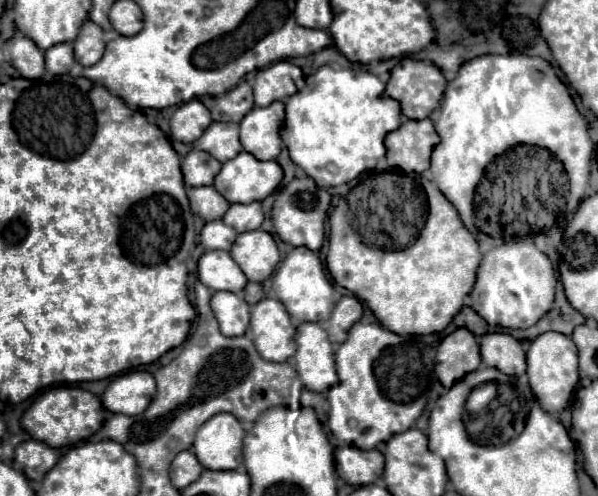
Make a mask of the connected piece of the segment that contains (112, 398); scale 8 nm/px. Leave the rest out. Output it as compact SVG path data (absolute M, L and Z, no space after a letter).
M127 371L109 383L101 395L101 401L111 413L141 415L151 403L153 395L155 379L149 371Z

